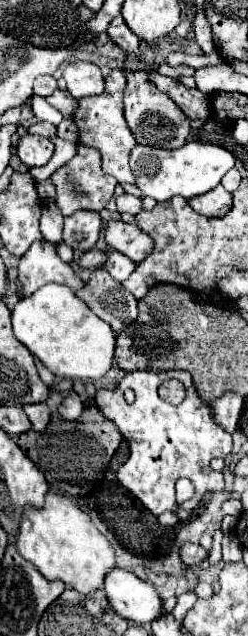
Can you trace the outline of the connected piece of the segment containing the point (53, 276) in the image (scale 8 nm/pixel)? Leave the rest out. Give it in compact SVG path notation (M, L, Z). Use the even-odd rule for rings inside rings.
M35 240L31 248L19 258L19 282L23 284L23 296L31 296L35 290L49 282L65 284L79 290L85 282L57 256L57 244L49 240Z

